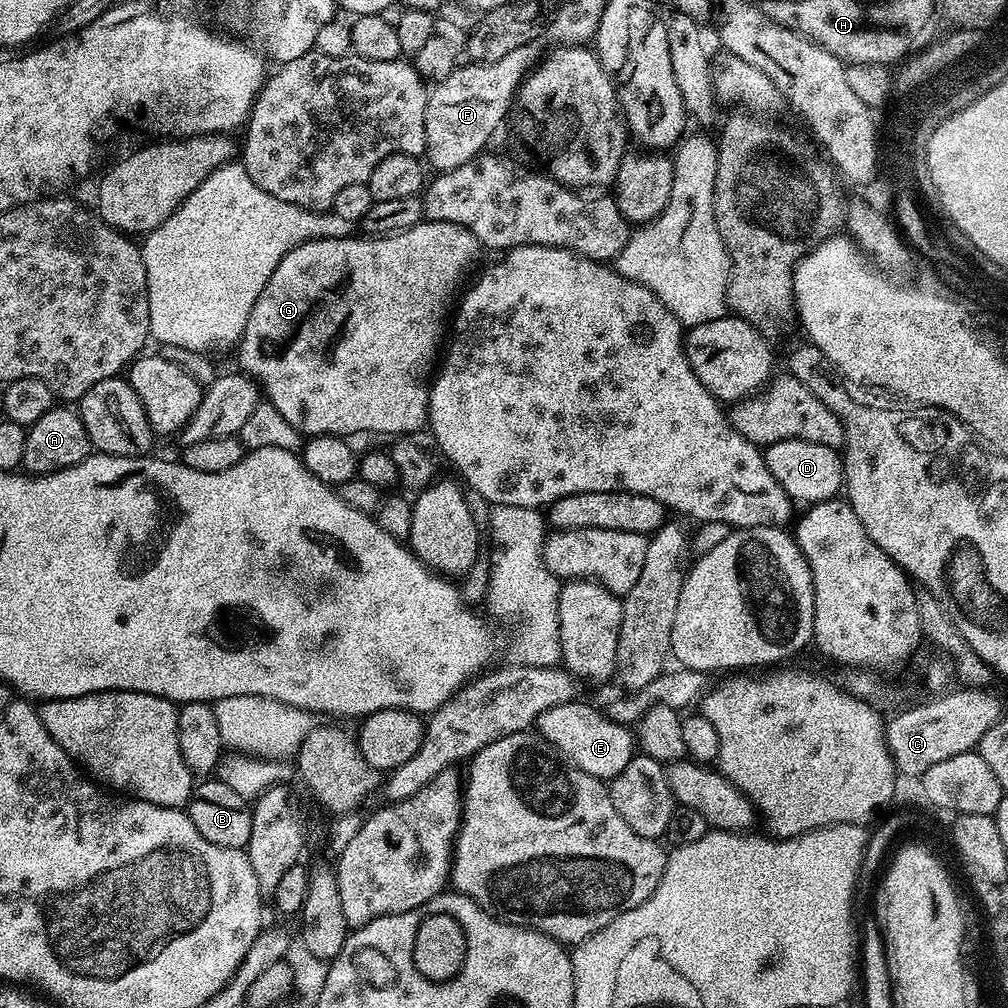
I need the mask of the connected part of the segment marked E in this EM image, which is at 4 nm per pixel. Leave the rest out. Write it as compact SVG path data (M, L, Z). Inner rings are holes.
M577 698L562 706L550 706L536 720L535 731L553 744L567 763L605 782L621 776L634 755L634 732L629 725L612 720L603 711L583 704Z

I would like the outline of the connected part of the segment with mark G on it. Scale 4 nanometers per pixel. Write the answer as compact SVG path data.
M424 220L412 228L403 228L387 236L371 234L353 234L334 238L327 236L321 240L308 240L304 244L294 246L278 262L270 282L258 294L258 302L254 302L254 310L250 310L250 318L246 322L246 330L238 341L240 349L236 352L239 371L251 376L262 389L263 395L276 407L278 414L290 422L305 437L310 436L342 436L352 438L355 432L385 432L391 438L404 438L416 434L428 422L428 389L434 376L436 347L440 339L445 339L446 329L450 324L450 313L457 299L456 287L465 283L464 275L468 267L476 260L476 251L481 251L482 245L476 241L474 234L454 222L434 222Z

